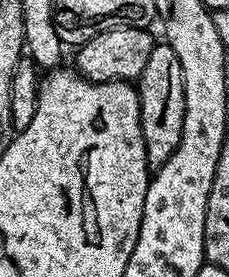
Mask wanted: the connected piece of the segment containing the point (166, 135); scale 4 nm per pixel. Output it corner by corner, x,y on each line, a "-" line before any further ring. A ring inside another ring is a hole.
158,43
150,51
146,71
138,78
140,94
140,122
142,139
146,143
146,159
149,166
159,167
174,155
182,139
182,119
186,115
186,95
182,87
182,63
167,43

